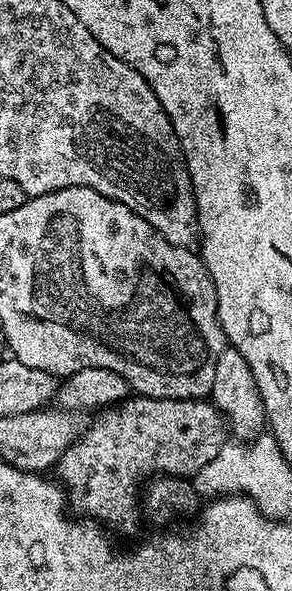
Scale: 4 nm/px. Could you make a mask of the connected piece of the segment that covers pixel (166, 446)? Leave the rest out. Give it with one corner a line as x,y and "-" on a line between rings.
130,396
115,406
102,409
94,418
97,419
94,422
92,419
86,425
84,434
71,444
71,448
67,448
67,452
63,452
55,467
55,478
67,495
68,505
72,509
74,506
78,515
96,520
109,528
131,521
133,513
136,510
138,513
139,487
143,480
163,474
192,479
193,474
203,468
203,464
211,464
211,460
219,456
227,441
225,419
212,401
199,398

